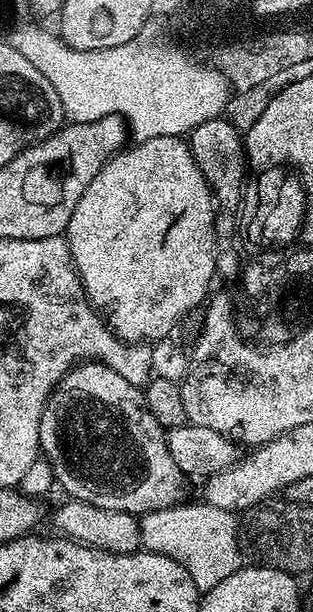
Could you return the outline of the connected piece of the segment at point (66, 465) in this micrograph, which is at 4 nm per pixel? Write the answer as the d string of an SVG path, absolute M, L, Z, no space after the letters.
M85 360L64 375L49 396L40 421L43 457L51 463L55 481L59 489L68 493L65 495L69 499L137 516L185 501L186 475L175 464L167 447L167 438L165 427L154 420L150 408L144 403L143 389L118 376L114 368L95 360Z

